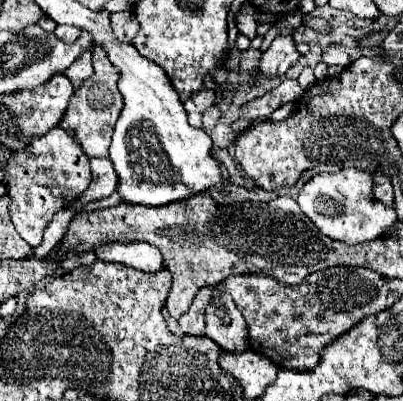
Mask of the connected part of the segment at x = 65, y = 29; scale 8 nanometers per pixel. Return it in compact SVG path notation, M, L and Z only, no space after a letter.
M57 26L55 28L55 36L67 44L75 42L81 36L81 30L77 26Z

